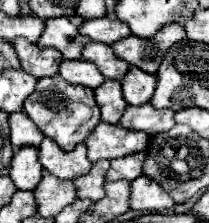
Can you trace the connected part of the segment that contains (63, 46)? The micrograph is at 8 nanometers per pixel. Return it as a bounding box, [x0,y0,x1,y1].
[38,16,90,60]

